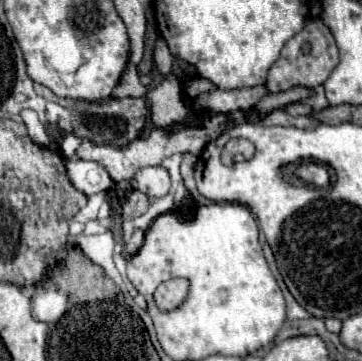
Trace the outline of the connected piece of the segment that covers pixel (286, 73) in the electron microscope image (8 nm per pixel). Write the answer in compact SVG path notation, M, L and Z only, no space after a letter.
M311 17L305 21L303 31L299 31L285 43L279 61L269 69L269 77L265 85L269 93L287 91L295 85L311 89L311 87L323 85L325 79L331 75L331 71L337 67L337 63L339 63L339 51L329 27L319 17Z

